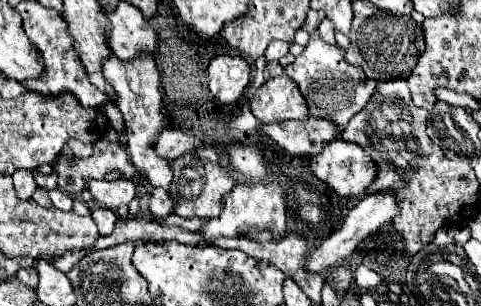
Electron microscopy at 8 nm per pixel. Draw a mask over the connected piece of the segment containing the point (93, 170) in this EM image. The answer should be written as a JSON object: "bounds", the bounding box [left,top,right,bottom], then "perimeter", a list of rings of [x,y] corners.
{"bounds":[53,138,143,194],"perimeter":[[[99,138],[93,144],[93,154],[89,158],[73,158],[71,162],[61,154],[53,164],[57,170],[57,188],[69,194],[77,194],[87,186],[87,178],[105,178],[111,170],[119,170],[127,180],[143,180],[143,174],[133,168],[125,146],[113,144],[107,138]]]}

